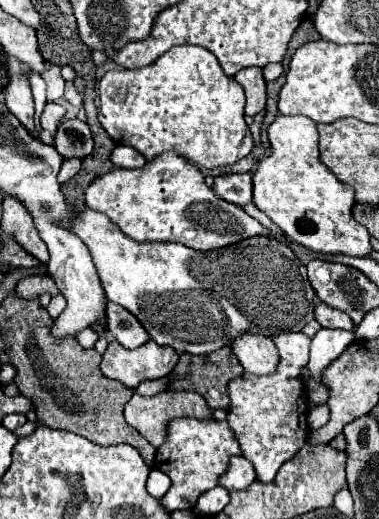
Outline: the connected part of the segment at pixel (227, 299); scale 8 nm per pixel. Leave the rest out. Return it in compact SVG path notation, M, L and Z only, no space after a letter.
M84 207L72 217L60 219L58 225L76 233L84 241L92 255L100 283L106 287L108 299L126 307L158 345L168 345L178 353L206 355L222 349L244 331L272 337L276 333L302 331L302 327L314 319L316 293L310 287L306 267L294 257L292 249L280 245L278 241L252 237L218 251L194 251L186 245L170 241L138 243L126 237L108 217L102 217L102 213L92 211L90 207Z

